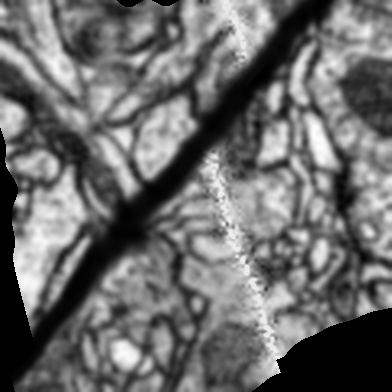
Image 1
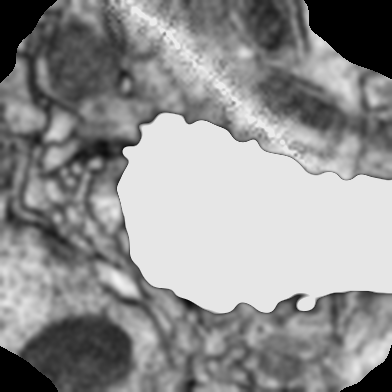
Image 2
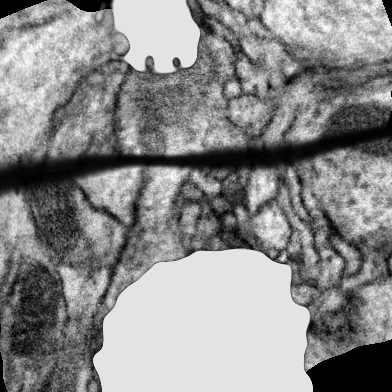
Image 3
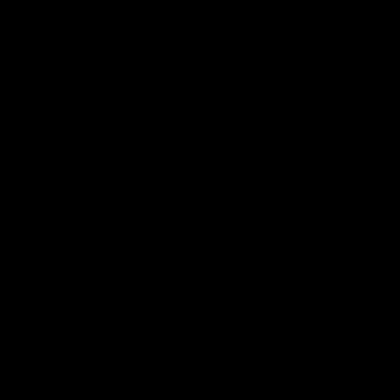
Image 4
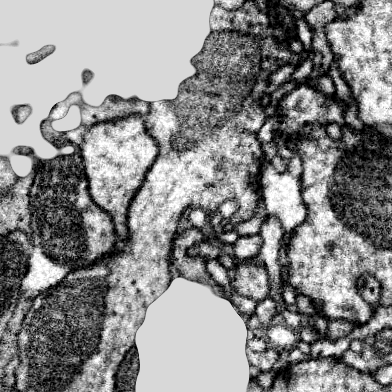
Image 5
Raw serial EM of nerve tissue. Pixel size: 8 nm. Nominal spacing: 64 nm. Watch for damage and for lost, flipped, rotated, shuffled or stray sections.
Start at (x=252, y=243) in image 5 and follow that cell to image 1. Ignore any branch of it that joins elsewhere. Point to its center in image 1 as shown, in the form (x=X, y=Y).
(x=274, y=145)

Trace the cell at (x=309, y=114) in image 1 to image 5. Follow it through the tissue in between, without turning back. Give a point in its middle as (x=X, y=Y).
(x=283, y=194)

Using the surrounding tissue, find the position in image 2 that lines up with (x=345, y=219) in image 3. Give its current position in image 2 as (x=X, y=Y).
(x=42, y=244)

